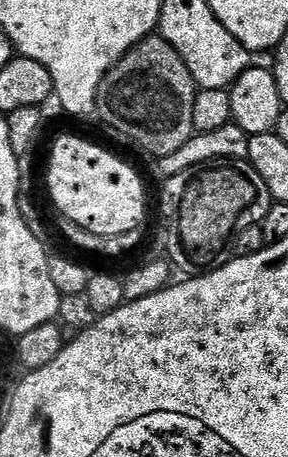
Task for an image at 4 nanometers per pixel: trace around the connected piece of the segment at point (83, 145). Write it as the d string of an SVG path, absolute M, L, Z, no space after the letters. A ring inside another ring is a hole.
M62 136L50 148L46 188L62 220L76 222L101 236L119 236L142 228L146 216L146 188L138 172L114 152L82 136Z

